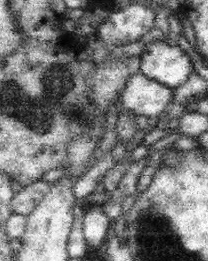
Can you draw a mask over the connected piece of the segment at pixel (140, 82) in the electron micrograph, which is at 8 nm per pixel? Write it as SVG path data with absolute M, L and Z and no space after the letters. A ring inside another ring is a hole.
M141 69L129 74L124 77L123 105L148 117L162 112L173 97L172 89L151 79Z

